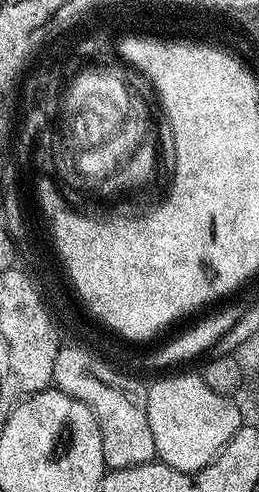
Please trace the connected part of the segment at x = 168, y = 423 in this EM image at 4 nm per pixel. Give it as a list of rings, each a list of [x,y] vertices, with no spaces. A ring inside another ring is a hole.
[[[184,372],[180,379],[162,382],[152,388],[148,404],[150,433],[154,435],[156,458],[178,472],[194,474],[206,468],[224,450],[224,445],[239,432],[240,410],[227,394],[206,388],[199,373]]]

